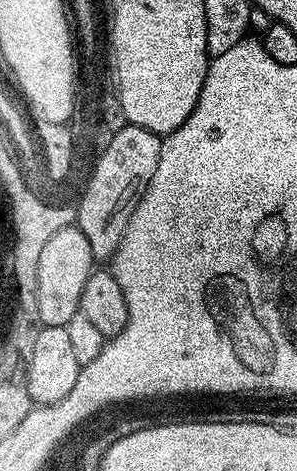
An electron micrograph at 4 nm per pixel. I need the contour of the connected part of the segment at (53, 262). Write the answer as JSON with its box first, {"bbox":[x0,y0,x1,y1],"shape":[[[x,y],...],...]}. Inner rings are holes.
{"bbox":[37,225,95,326],"shape":[[[76,225],[64,226],[47,244],[39,255],[37,273],[37,299],[41,326],[68,326],[71,319],[80,311],[83,288],[93,275],[95,259],[87,236]]]}

